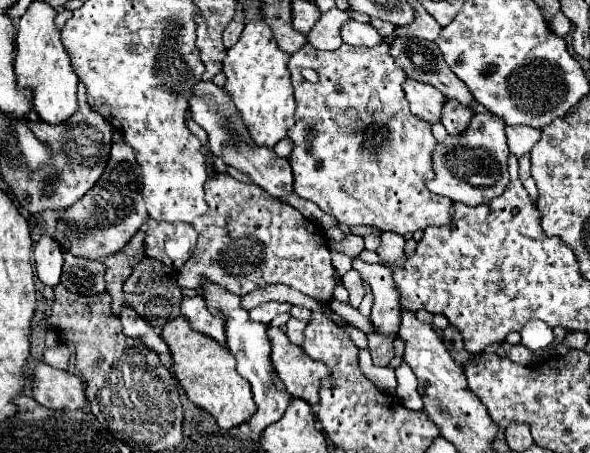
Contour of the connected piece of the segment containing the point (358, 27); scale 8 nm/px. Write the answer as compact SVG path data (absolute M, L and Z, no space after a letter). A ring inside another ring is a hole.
M348 22L342 28L342 40L352 46L366 46L366 48L382 44L382 36L378 34L378 30L374 30L374 26L370 24L360 22Z

